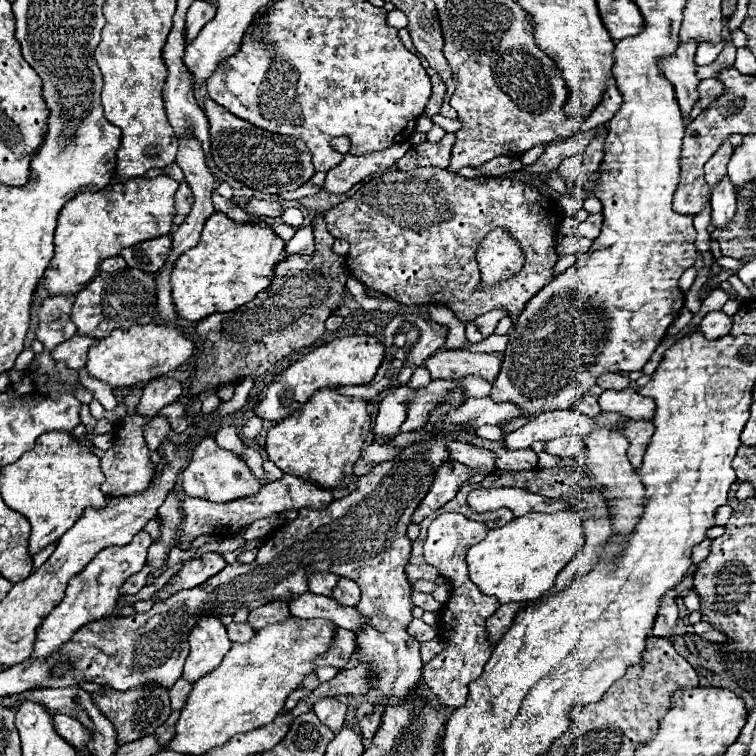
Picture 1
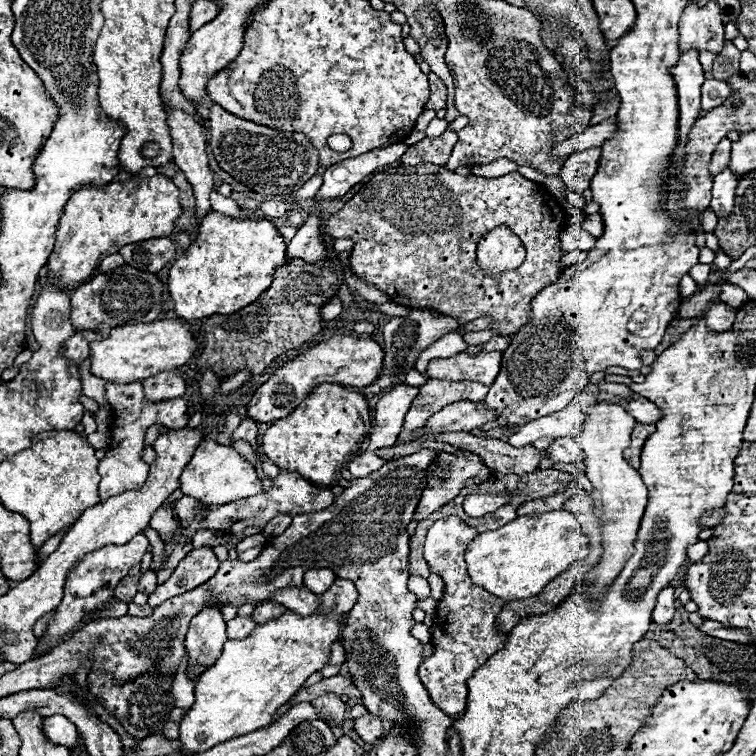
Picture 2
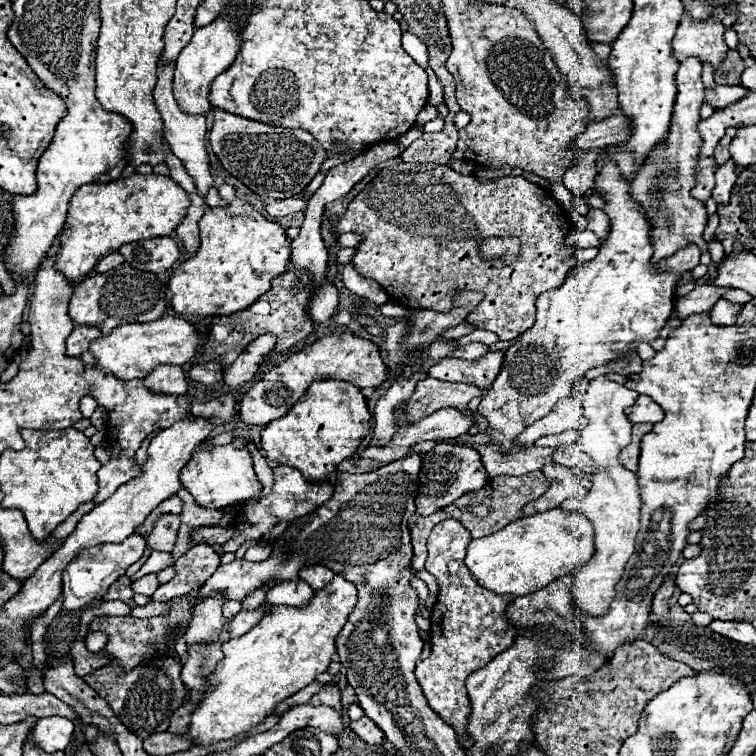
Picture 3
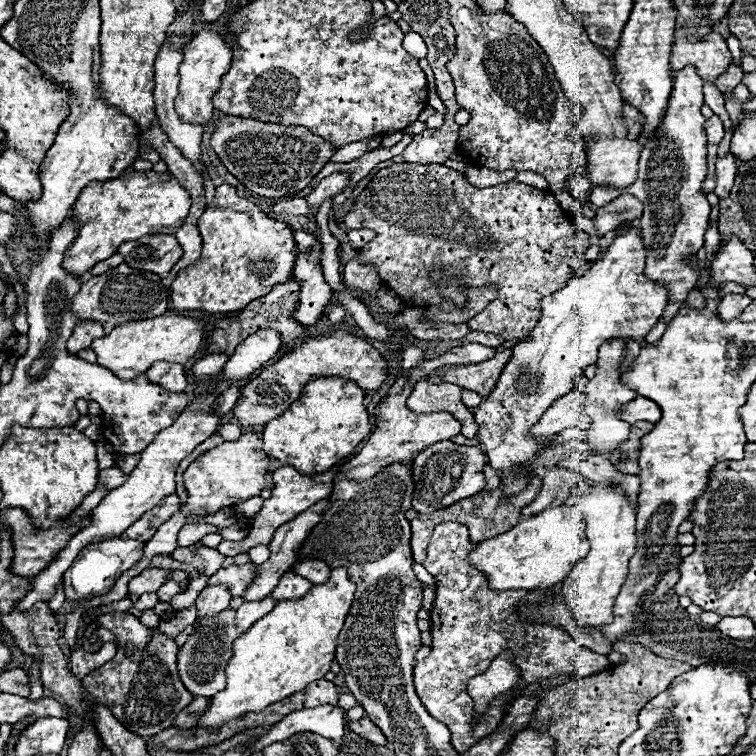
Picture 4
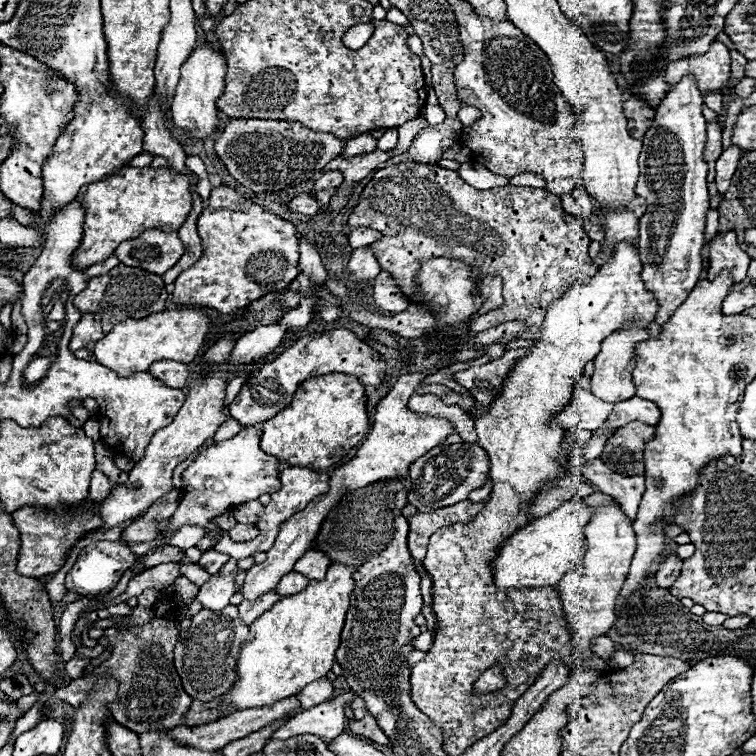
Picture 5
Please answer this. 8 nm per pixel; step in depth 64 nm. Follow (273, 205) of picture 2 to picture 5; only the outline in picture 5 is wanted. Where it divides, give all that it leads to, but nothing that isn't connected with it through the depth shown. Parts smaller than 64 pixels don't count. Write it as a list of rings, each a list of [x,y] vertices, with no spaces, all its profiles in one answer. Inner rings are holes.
[[[300,194],[300,196],[292,198],[288,204],[284,204],[284,208],[288,212],[298,212],[298,214],[306,214],[306,216],[316,216],[322,212],[322,204],[310,194]]]

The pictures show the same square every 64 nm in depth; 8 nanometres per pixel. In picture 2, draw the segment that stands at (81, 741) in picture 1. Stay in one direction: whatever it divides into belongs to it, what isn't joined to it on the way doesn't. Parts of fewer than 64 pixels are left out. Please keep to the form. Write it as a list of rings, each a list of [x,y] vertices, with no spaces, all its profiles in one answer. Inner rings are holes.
[[[48,716],[42,720],[42,730],[44,736],[48,738],[50,744],[56,746],[64,746],[64,748],[72,748],[78,742],[78,730],[76,726],[66,718],[66,716]]]

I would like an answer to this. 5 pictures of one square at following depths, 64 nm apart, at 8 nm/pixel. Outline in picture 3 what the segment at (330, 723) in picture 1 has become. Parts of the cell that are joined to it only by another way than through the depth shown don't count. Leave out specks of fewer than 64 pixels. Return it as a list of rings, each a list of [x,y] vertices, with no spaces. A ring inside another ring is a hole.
[[[324,684],[320,688],[320,692],[316,692],[310,700],[308,700],[310,706],[320,706],[320,704],[326,704],[326,706],[332,706],[334,710],[342,710],[342,704],[340,704],[340,690],[330,686],[330,684]]]

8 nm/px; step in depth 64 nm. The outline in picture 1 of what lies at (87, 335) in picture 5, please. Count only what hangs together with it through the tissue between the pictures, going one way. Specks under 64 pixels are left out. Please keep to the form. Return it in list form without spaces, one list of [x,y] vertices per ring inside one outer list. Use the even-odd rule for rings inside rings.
[[[72,336],[70,340],[62,342],[58,348],[54,348],[54,358],[66,362],[66,368],[70,370],[80,370],[86,366],[86,356],[88,356],[88,348],[92,344],[96,344],[98,340],[92,336]]]

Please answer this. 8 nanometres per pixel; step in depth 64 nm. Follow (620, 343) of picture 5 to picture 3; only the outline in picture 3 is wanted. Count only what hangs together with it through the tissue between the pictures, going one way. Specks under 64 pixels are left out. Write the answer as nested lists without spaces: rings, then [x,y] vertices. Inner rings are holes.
[[[598,376],[588,384],[586,398],[584,398],[584,416],[588,418],[588,426],[582,430],[582,438],[578,446],[592,456],[598,472],[590,476],[592,488],[580,502],[582,514],[590,520],[594,532],[594,554],[590,560],[578,566],[578,572],[570,586],[572,604],[586,616],[600,618],[608,614],[610,602],[616,596],[616,584],[624,574],[628,558],[634,554],[636,546],[636,532],[640,526],[640,488],[638,476],[628,472],[618,464],[618,452],[630,444],[630,430],[632,422],[624,416],[624,408],[634,404],[638,392],[628,390],[622,384],[612,382],[606,376]]]

